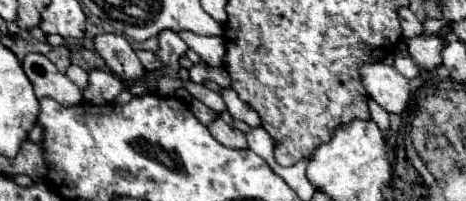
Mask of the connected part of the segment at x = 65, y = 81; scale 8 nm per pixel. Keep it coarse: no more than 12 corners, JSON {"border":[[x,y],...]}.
{"border":[[30,53],[22,61],[38,99],[64,107],[84,101],[48,57]]}

